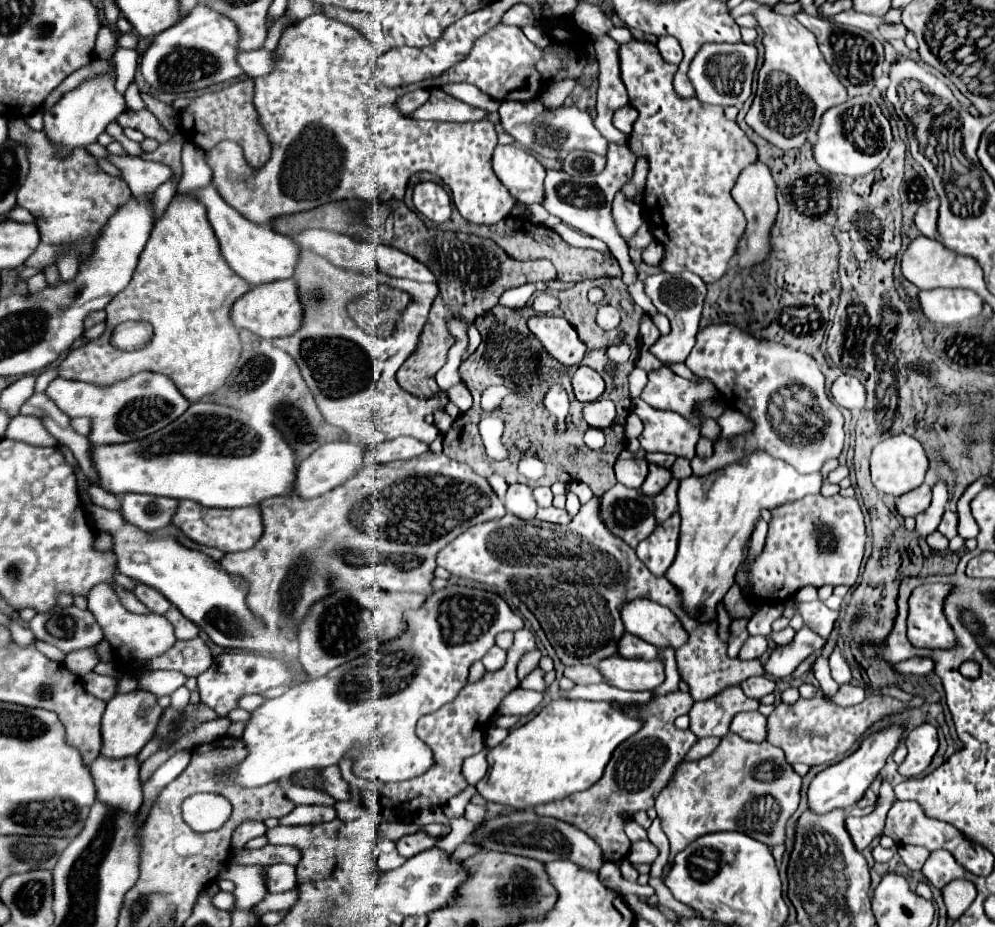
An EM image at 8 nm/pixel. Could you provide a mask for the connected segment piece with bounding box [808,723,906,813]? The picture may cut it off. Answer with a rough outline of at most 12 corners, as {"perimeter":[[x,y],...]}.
{"perimeter":[[904,723],[822,769],[810,809],[852,807],[902,741]]}

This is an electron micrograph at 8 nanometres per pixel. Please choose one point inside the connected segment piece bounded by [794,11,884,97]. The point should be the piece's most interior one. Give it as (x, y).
(857, 58)

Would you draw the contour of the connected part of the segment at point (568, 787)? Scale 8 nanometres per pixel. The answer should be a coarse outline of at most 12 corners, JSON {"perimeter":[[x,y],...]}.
{"perimeter":[[556,699],[490,749],[486,801],[592,787],[644,721]]}

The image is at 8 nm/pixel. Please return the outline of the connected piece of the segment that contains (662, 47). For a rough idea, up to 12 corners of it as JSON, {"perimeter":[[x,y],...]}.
{"perimeter":[[660,37],[656,45],[666,63],[678,65],[682,49],[676,37]]}

